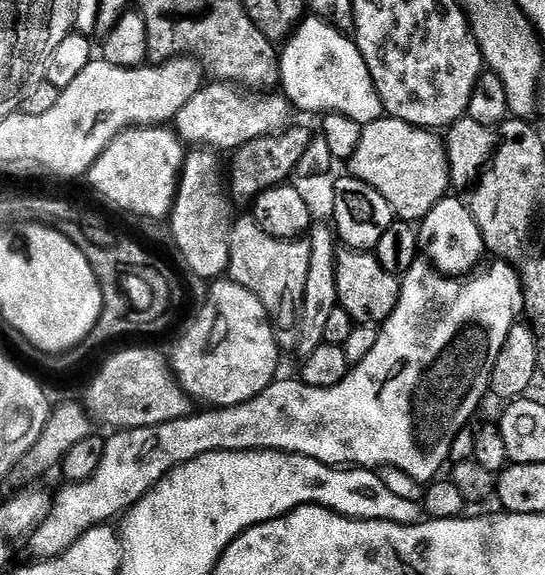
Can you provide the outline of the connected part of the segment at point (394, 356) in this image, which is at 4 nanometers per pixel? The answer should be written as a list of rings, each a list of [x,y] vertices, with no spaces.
[[[420,259],[415,261],[413,267],[409,267],[409,271],[402,274],[399,286],[399,302],[395,310],[383,322],[379,331],[377,344],[374,345],[373,351],[369,351],[369,355],[365,355],[365,359],[361,359],[358,365],[350,370],[344,381],[337,383],[336,386],[322,389],[321,387],[309,386],[302,379],[296,379],[296,381],[276,379],[271,382],[269,387],[265,387],[265,391],[261,391],[256,397],[240,405],[230,405],[224,409],[211,407],[206,411],[199,411],[203,413],[195,411],[186,417],[179,417],[176,421],[161,423],[159,426],[147,426],[140,429],[124,429],[112,432],[112,437],[108,436],[106,438],[107,446],[105,447],[105,455],[101,459],[101,467],[91,476],[90,480],[82,483],[64,484],[62,486],[64,489],[59,494],[57,492],[54,494],[51,513],[44,520],[43,524],[38,526],[29,537],[29,542],[35,548],[36,554],[34,556],[39,559],[60,557],[69,546],[77,543],[77,539],[81,539],[81,535],[85,535],[93,527],[114,522],[113,519],[115,516],[118,518],[120,515],[126,514],[127,510],[140,501],[171,469],[177,468],[178,465],[189,463],[206,453],[216,453],[217,451],[250,453],[252,451],[274,449],[280,453],[299,453],[302,457],[312,457],[321,463],[336,467],[358,467],[372,471],[396,469],[397,471],[401,471],[406,477],[411,478],[411,480],[420,483],[430,483],[436,480],[437,475],[442,474],[439,472],[442,471],[443,464],[448,464],[451,461],[453,439],[457,439],[459,432],[472,424],[471,416],[478,411],[479,404],[483,401],[483,396],[488,396],[493,367],[497,363],[497,355],[501,355],[501,347],[505,347],[505,339],[509,339],[509,331],[517,324],[515,312],[518,311],[519,313],[521,306],[524,304],[523,282],[520,272],[518,270],[511,272],[511,265],[507,263],[495,264],[497,265],[493,266],[488,273],[483,273],[479,277],[471,275],[466,279],[456,279],[447,276],[446,273],[440,273],[434,265],[428,263],[426,260]]]

